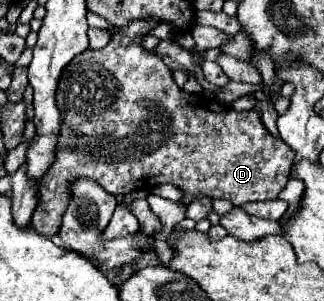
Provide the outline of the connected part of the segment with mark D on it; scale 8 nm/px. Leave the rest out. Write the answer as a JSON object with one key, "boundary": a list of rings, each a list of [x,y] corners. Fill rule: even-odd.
{"boundary":[[[136,20],[120,28],[102,50],[84,50],[74,58],[60,82],[56,102],[62,112],[62,130],[56,148],[56,162],[44,176],[40,204],[32,216],[32,228],[46,238],[58,234],[62,214],[68,206],[68,182],[76,176],[94,178],[110,194],[130,194],[132,190],[150,192],[156,184],[172,184],[184,190],[180,204],[188,206],[200,196],[230,200],[234,206],[258,200],[274,200],[288,182],[294,154],[288,144],[272,136],[256,110],[236,112],[204,94],[186,94],[174,80],[170,68],[154,52],[142,46],[142,38],[156,28],[156,20]]]}

